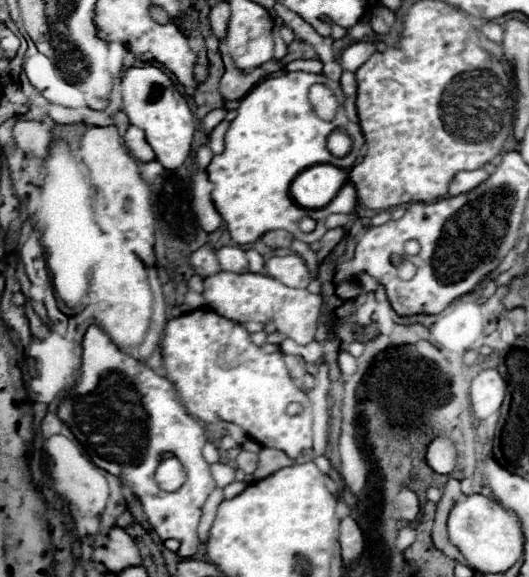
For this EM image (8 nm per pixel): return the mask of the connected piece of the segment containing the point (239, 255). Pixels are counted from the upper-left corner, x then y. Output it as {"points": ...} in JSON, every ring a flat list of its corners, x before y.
{"points":[[220,247,216,251,216,257,220,261,222,271,232,271,232,273,246,273,248,271,246,253,240,247]]}

